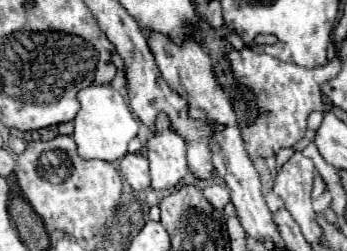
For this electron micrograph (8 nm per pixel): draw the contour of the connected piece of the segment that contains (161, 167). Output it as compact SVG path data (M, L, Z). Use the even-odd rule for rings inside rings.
M159 113L155 129L147 139L147 159L151 163L153 189L167 189L181 181L181 177L187 173L185 151L185 139L171 129L167 115Z

